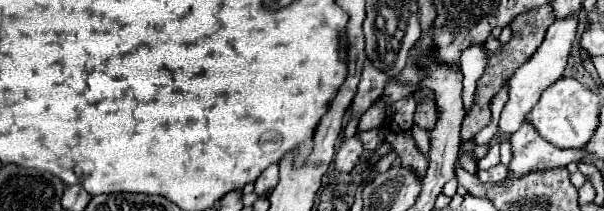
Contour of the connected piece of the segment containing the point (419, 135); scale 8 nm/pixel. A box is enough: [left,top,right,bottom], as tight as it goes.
[412,124,429,160]

